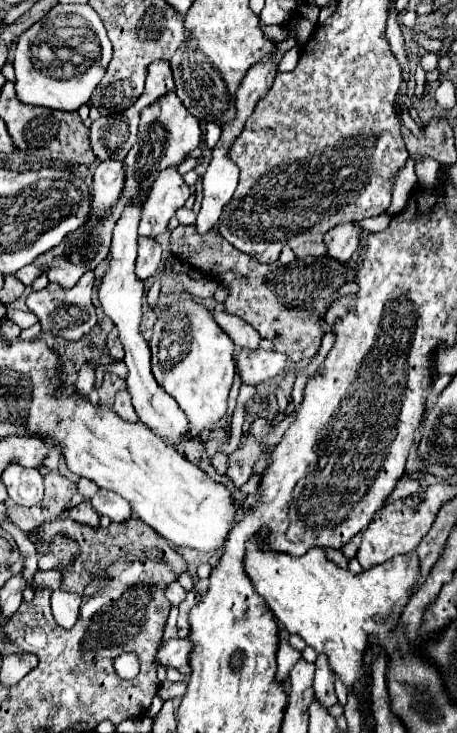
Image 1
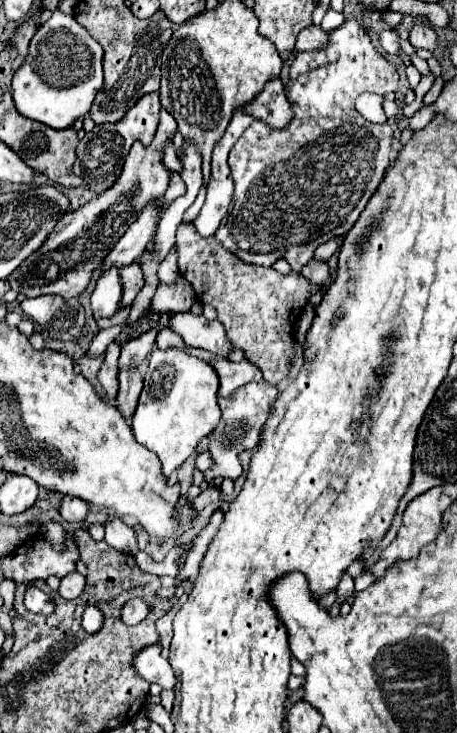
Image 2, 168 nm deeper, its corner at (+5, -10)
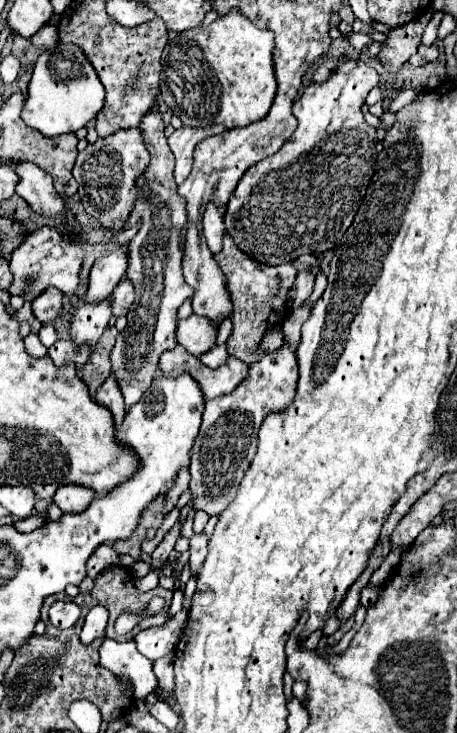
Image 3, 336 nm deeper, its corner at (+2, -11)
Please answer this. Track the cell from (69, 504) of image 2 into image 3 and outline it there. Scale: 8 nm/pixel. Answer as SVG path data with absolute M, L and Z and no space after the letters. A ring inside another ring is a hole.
M68 484L68 486L58 488L56 490L56 496L54 496L56 506L64 514L84 512L92 500L94 500L94 492L92 490L86 490L86 488L78 488L76 484Z

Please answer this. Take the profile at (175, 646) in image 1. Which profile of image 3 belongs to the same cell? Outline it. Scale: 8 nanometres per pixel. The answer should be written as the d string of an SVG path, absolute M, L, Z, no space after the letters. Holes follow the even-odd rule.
M104 638L104 644L100 646L100 664L116 676L126 676L132 682L138 700L144 700L158 686L158 678L152 670L154 662L140 654L132 640L116 642Z

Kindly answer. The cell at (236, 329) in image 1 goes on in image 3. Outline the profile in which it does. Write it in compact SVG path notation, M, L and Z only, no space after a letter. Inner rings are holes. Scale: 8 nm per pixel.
M192 314L186 320L178 322L176 340L184 348L188 348L188 352L192 352L194 356L202 356L216 346L216 336L218 336L216 328L218 326L214 320Z

